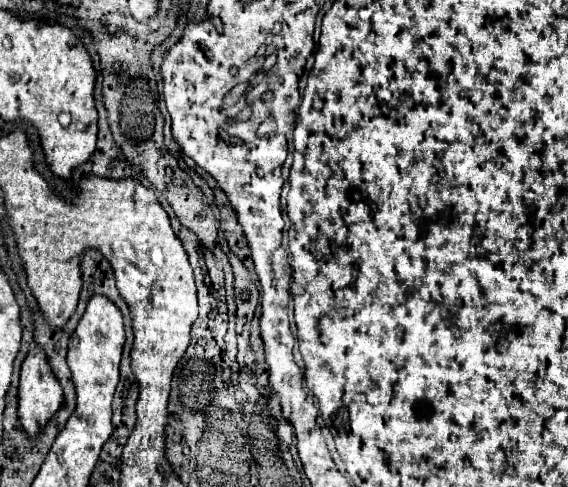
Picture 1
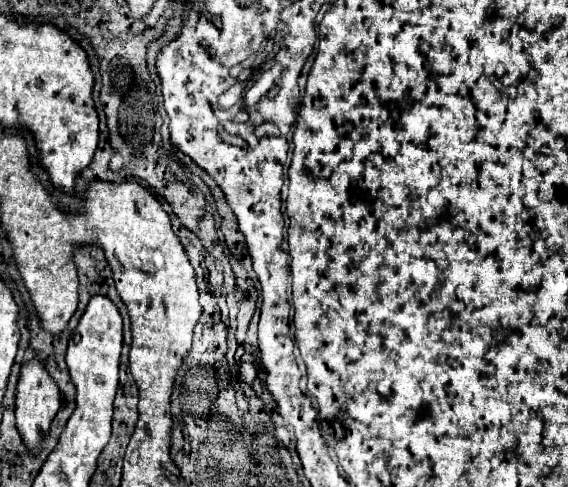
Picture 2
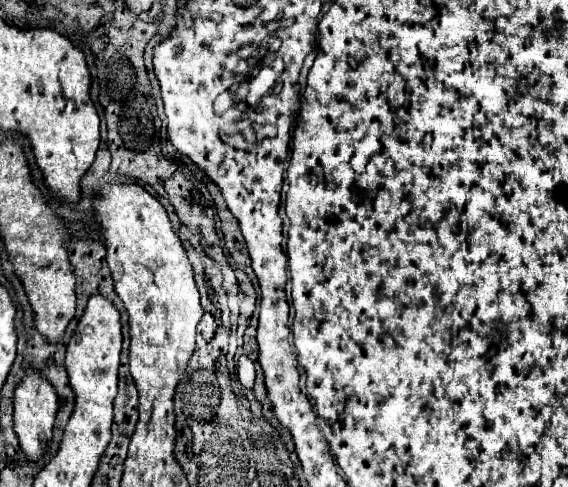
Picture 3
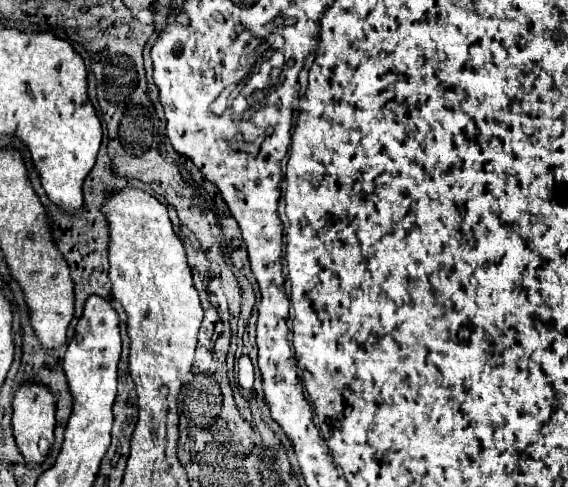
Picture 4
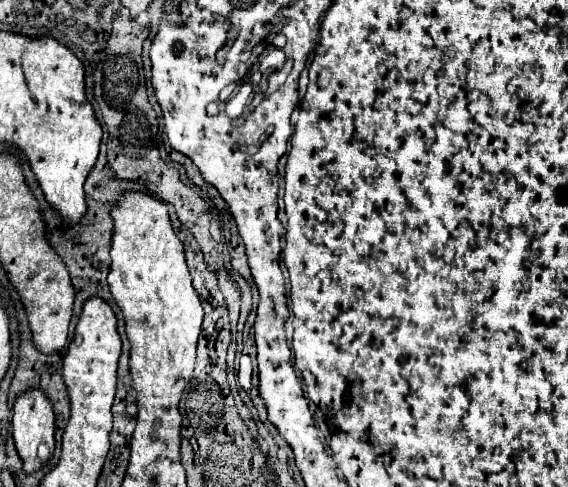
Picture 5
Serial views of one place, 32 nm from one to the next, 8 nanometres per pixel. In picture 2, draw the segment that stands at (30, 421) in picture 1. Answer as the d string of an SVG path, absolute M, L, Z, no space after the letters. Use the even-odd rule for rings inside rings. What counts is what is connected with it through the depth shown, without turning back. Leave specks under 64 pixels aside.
M38 356L30 358L22 366L20 380L18 380L18 392L16 392L16 426L30 450L38 448L42 436L48 434L50 422L54 420L60 404L62 404L62 394L60 394L58 384L50 378L50 374L46 372L46 368Z

